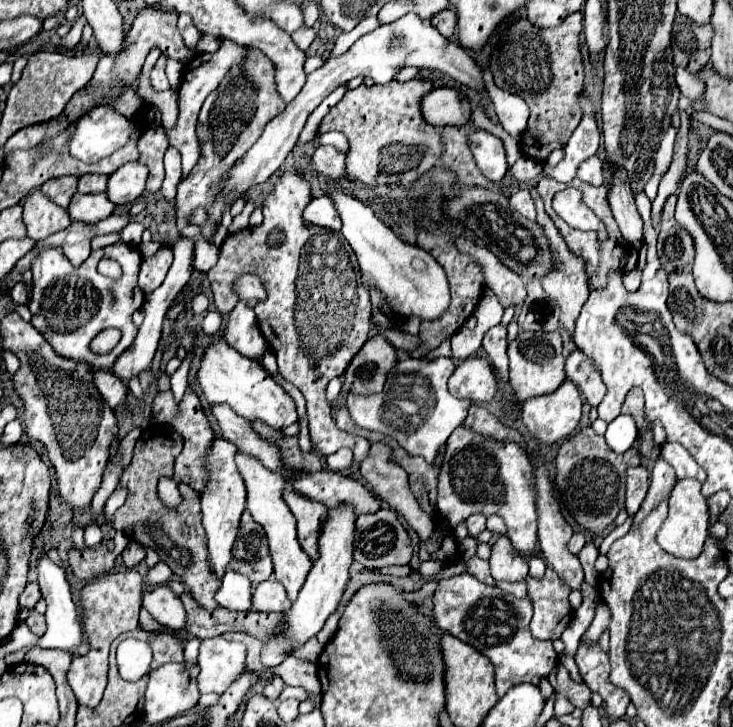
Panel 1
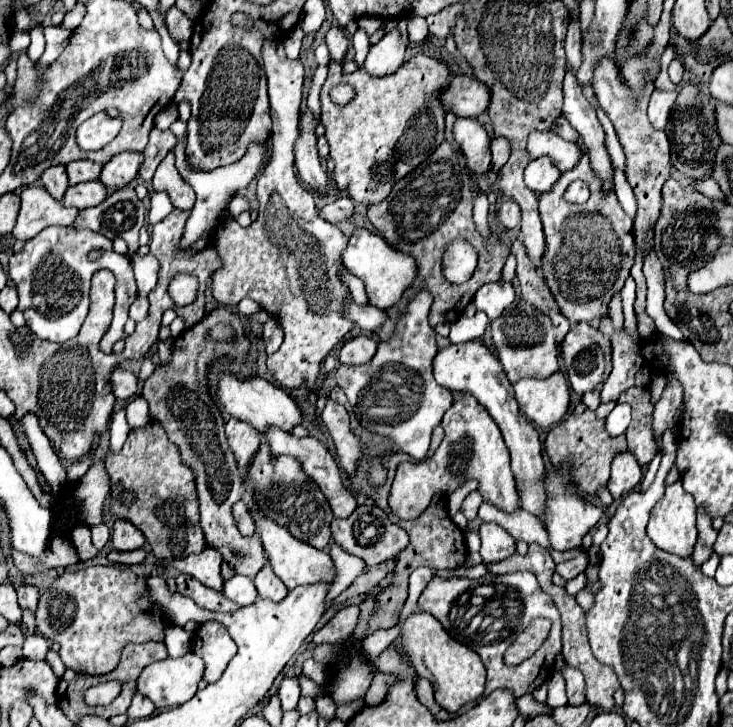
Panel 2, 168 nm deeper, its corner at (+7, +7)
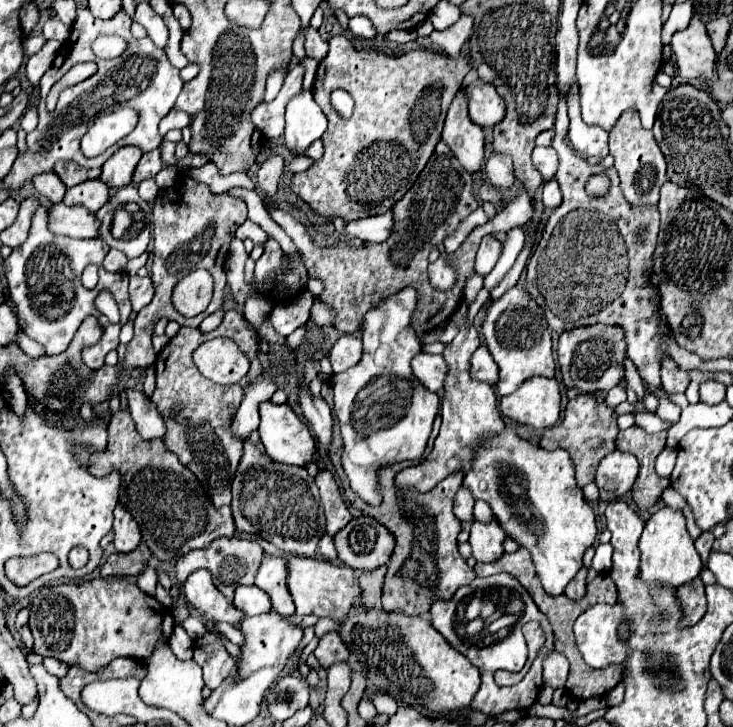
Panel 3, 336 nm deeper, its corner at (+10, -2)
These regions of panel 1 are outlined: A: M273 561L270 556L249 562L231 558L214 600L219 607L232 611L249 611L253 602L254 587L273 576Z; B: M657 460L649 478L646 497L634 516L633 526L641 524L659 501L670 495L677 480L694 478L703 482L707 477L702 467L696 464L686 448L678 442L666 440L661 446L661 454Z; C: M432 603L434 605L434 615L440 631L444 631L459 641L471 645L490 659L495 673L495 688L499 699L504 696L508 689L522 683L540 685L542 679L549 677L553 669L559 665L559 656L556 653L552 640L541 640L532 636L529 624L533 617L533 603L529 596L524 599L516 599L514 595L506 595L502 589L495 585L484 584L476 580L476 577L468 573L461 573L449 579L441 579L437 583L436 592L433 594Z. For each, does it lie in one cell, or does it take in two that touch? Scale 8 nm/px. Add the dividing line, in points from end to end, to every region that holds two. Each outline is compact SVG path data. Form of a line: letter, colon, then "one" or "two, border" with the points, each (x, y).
A: two, border (229, 569), (243, 574), (254, 586)
B: two, border (661, 454), (673, 469), (677, 479)
C: one

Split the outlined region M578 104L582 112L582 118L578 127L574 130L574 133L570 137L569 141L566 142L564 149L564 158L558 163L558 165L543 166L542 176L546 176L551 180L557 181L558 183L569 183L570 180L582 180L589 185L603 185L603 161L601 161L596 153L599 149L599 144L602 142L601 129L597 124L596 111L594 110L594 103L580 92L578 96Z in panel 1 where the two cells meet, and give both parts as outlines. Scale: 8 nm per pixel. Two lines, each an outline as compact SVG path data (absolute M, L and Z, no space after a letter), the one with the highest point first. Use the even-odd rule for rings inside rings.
M580 92L578 104L582 118L563 148L564 158L558 165L543 166L541 175L558 183L569 183L570 180L575 180L579 165L588 157L594 156L602 142L601 129L596 122L594 103L583 92Z
M597 155L588 157L579 165L576 178L582 180L589 185L603 185L603 161Z

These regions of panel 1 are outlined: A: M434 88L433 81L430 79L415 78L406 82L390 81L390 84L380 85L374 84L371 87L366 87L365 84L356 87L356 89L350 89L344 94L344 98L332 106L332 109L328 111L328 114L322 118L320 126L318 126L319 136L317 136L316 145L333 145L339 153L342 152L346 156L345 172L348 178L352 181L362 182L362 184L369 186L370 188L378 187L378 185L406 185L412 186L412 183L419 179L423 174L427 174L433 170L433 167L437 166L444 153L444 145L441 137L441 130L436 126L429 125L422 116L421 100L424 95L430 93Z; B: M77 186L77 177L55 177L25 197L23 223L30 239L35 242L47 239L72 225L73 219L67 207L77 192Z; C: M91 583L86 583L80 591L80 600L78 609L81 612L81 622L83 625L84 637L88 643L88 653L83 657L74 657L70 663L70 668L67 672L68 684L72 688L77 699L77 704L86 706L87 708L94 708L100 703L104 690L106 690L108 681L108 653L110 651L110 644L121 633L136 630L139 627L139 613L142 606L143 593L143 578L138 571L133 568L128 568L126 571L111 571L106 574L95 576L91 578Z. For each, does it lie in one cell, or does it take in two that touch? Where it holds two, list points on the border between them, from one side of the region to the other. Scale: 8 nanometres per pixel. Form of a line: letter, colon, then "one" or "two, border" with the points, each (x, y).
A: two, border (319, 134), (328, 130), (340, 131), (349, 142), (346, 156)
B: two, border (39, 187), (51, 200), (66, 209)
C: one

